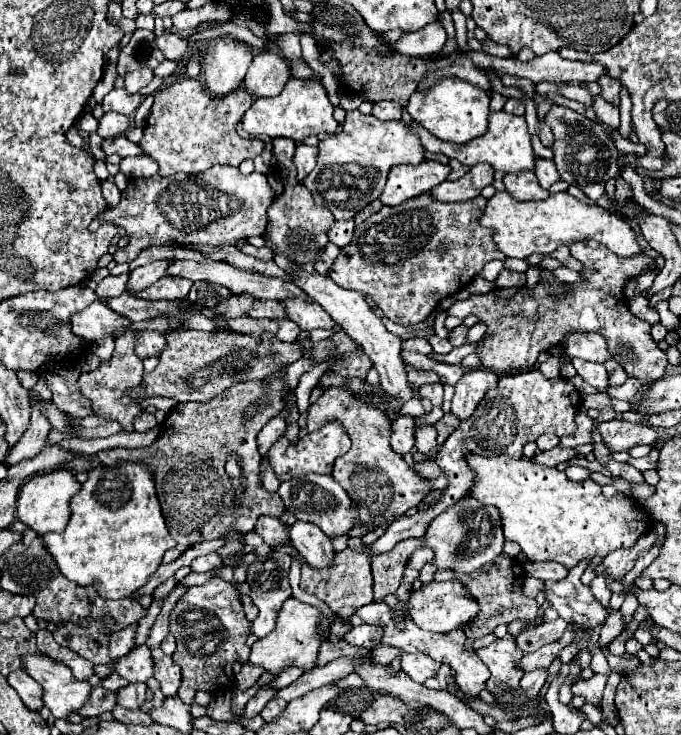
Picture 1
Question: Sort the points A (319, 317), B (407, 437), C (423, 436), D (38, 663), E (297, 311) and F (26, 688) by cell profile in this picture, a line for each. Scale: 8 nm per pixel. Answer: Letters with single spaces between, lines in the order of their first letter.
A E
B
C
D
F

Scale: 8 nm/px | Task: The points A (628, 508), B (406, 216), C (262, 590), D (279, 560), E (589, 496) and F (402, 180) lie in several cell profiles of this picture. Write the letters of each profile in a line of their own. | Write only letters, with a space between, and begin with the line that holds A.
A E
B
C D
F

